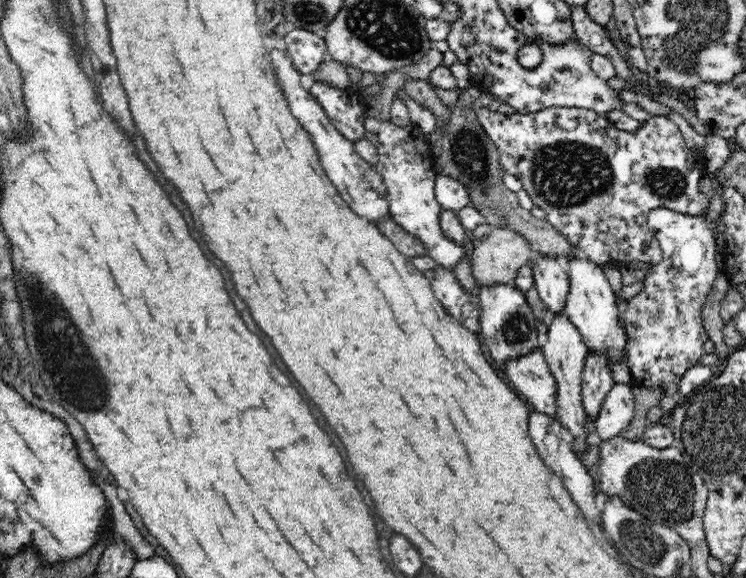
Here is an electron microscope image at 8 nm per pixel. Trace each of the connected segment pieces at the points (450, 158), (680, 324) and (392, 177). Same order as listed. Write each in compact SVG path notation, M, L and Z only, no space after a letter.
M470 84L461 90L460 96L451 108L447 131L438 141L441 144L439 160L443 174L455 178L470 189L470 204L484 217L486 223L495 227L510 228L527 237L533 254L540 253L553 258L564 256L568 260L574 258L578 253L565 235L554 228L548 219L538 219L529 210L520 206L517 194L502 183L498 147L484 131L484 127L478 123L476 110L470 107L481 93Z
M719 177L714 179L711 189L713 190L713 196L710 198L710 203L708 208L700 214L700 216L694 216L689 212L680 212L670 209L654 209L648 213L647 225L649 229L653 232L653 235L658 239L659 246L663 250L663 260L658 265L651 265L644 279L644 291L634 296L632 300L629 300L627 304L623 306L621 317L624 321L625 332L627 333L627 365L629 366L630 372L633 375L634 382L644 388L652 390L654 386L658 386L665 392L664 396L658 400L658 404L664 410L664 412L670 412L672 409L682 401L682 396L678 393L678 382L680 378L684 376L684 373L697 364L698 359L705 353L704 342L709 340L709 334L706 332L706 328L702 325L701 314L704 302L706 302L706 296L710 292L711 287L716 281L717 275L719 274L721 268L718 268L716 264L716 253L719 251L718 243L715 241L715 230L722 227L722 218L725 213L725 204L723 201L723 196L719 194L723 190L723 181L719 180Z
M365 116L365 138L379 152L375 169L388 191L388 212L391 219L425 245L427 256L442 268L454 270L460 264L460 260L464 260L466 251L463 244L450 240L439 225L442 208L435 199L436 164L431 152L432 146L425 135L420 127L412 122L402 127L389 120Z

